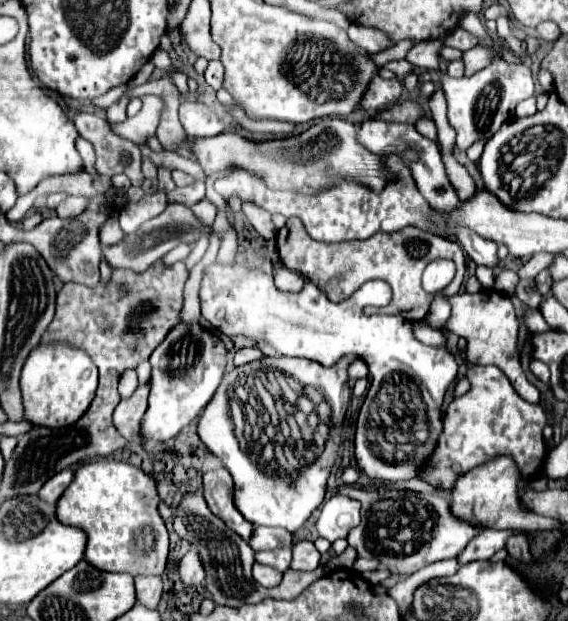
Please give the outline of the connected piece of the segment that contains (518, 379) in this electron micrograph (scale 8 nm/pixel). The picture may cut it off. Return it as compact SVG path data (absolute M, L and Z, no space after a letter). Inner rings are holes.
M491 289L491 291L479 291L479 293L461 293L448 297L451 304L451 319L448 319L445 330L457 333L459 337L467 337L467 361L473 365L495 365L499 367L515 391L533 403L539 401L539 389L527 379L519 351L517 351L517 333L519 333L519 319L515 315L515 309L503 293ZM469 295L469 297L465 297Z

